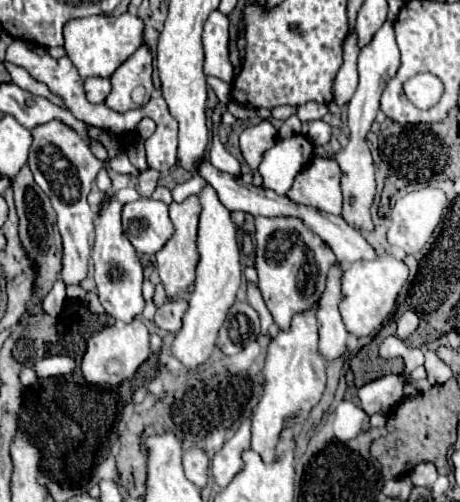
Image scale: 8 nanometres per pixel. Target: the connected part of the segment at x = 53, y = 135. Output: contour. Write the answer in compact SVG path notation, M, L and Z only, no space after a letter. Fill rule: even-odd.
M53 119L51 123L43 123L33 129L33 145L29 151L29 169L33 171L35 183L49 195L53 209L57 213L57 227L63 237L63 271L61 281L69 285L81 285L81 281L89 273L89 257L91 257L91 233L93 233L93 209L87 203L87 193L91 191L91 185L99 173L99 169L113 169L122 174L137 175L139 170L135 168L126 153L117 156L109 162L99 161L87 143L79 139L77 131L71 131L65 123L59 123L59 119Z

